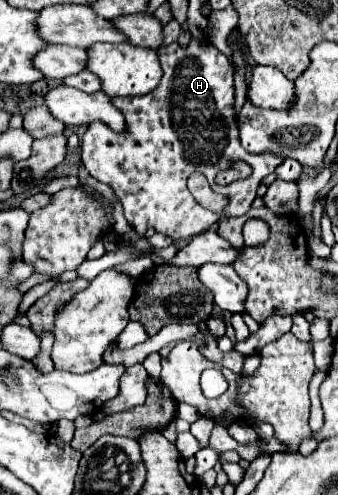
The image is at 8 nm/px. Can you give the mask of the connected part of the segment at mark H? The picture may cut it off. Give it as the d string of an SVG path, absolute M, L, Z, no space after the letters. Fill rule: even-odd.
M190 40L188 48L180 48L178 44L168 44L162 50L158 50L160 62L162 62L162 82L158 90L146 94L146 96L130 96L130 98L114 98L114 106L126 114L126 124L130 126L130 134L114 134L108 126L102 126L100 122L94 122L94 126L88 126L84 138L82 138L82 164L86 166L88 174L96 178L98 182L108 184L116 198L124 206L126 220L134 226L134 230L144 236L146 228L154 228L170 236L174 241L188 240L190 236L206 232L212 224L216 224L222 216L242 216L250 210L258 184L272 174L286 156L282 154L250 154L242 148L238 140L238 122L234 112L234 68L228 62L228 58L216 50L212 44L200 46L196 40ZM244 160L252 166L252 176L234 182L230 186L224 186L224 196L230 198L224 212L210 212L202 208L194 196L186 188L186 180L190 174L200 172L214 180L216 172L226 170L230 162Z

